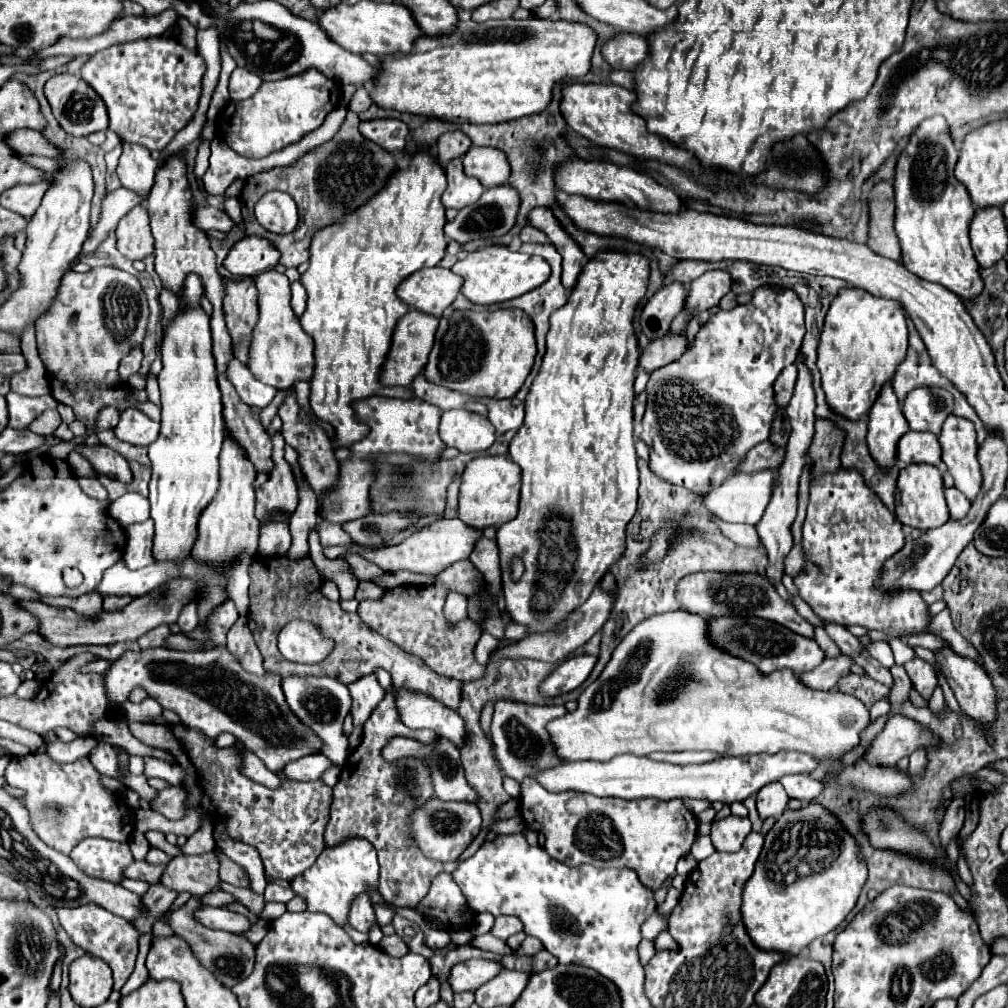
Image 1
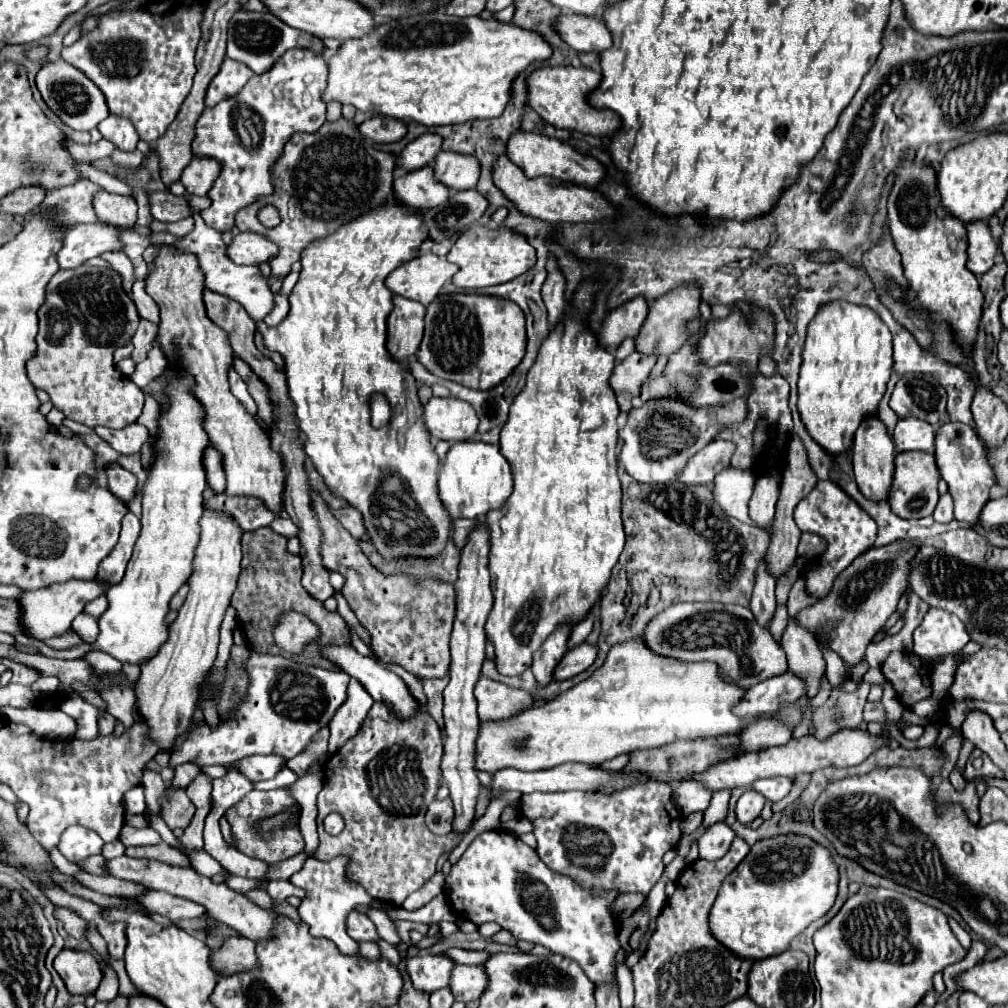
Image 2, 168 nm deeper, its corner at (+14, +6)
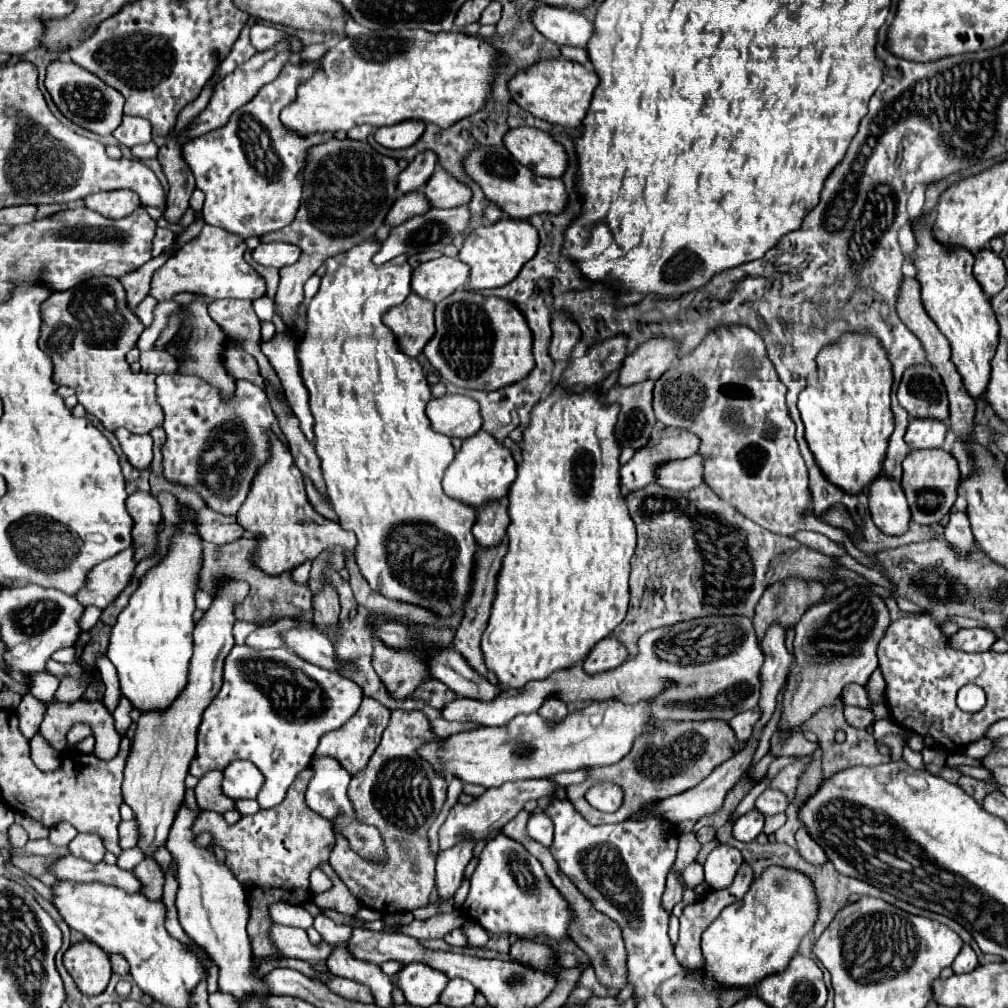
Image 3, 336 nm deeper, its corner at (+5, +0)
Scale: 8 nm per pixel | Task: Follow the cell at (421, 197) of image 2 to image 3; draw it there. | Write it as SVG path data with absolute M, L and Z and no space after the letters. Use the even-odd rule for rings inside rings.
M419 190L417 192L409 192L409 194L399 196L393 202L393 208L385 216L385 224L387 226L399 226L405 220L409 220L409 218L413 218L417 214L423 214L427 210L429 210L429 202L425 200L425 196Z

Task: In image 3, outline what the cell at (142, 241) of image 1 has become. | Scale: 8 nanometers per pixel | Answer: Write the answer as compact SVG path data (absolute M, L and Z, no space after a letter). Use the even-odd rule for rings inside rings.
M113 190L113 192L99 192L87 196L85 206L107 216L107 218L125 218L139 208L139 196L129 190Z

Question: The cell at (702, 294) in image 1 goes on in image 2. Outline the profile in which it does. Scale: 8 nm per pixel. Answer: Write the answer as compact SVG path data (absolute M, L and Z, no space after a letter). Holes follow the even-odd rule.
M680 286L680 290L672 290L672 294L664 294L664 298L656 298L650 302L648 318L636 338L636 350L642 354L672 354L676 352L688 338L684 328L684 320L698 318L700 290L692 290L692 286Z

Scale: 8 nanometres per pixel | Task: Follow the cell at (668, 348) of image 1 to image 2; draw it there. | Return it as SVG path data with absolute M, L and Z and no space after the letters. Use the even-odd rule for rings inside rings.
M632 352L628 358L624 358L620 364L616 364L614 374L610 378L610 386L614 388L618 406L624 414L632 408L630 400L640 394L640 386L648 378L656 360L658 360L658 356L654 356L654 354L646 356L640 352Z

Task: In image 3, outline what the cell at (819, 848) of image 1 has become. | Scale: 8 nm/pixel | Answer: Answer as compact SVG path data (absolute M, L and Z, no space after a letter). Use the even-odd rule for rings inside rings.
M767 868L761 878L753 880L749 892L743 900L737 900L729 908L721 912L721 916L703 932L701 950L705 956L705 976L713 980L721 988L753 988L765 976L783 972L797 952L801 938L813 928L817 920L817 902L811 880L795 870L787 868Z

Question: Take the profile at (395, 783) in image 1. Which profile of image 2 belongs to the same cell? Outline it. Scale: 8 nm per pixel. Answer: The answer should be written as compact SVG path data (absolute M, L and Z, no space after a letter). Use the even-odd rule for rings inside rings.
M374 702L372 708L370 708L370 712L368 712L368 718L364 720L364 726L362 726L360 734L356 734L356 738L350 738L340 750L336 750L334 754L330 754L330 758L328 758L326 764L324 764L324 786L322 786L320 794L318 794L318 818L316 818L318 834L320 834L320 844L318 844L316 852L314 852L314 858L316 858L316 860L330 860L330 858L334 858L334 856L338 856L338 854L348 854L348 856L350 856L348 876L350 876L352 880L360 882L370 896L374 896L374 898L378 898L378 900L382 900L382 902L400 906L412 892L416 892L428 878L434 876L438 858L440 858L444 852L450 852L468 833L468 831L464 833L452 831L445 836L432 836L430 830L424 830L424 836L422 836L422 824L424 824L426 808L428 808L428 804L434 800L436 790L438 790L438 784L440 784L440 778L442 778L442 776L440 776L440 760L442 760L442 732L440 732L438 724L432 720L432 716L430 716L428 712L422 712L422 714L416 716L414 720L398 722L394 716L388 714L388 710L386 710L386 706L384 706L382 702ZM330 812L338 812L338 814L344 818L344 824L346 824L346 826L344 826L344 830L342 830L338 836L328 834L328 832L324 830L324 826L322 826L322 820L324 820Z

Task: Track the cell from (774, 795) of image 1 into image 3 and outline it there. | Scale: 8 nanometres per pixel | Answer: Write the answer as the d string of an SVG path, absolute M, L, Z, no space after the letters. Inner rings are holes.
M757 810L747 812L733 824L733 838L737 838L739 842L753 842L763 830L763 818L765 816L761 816L761 812Z

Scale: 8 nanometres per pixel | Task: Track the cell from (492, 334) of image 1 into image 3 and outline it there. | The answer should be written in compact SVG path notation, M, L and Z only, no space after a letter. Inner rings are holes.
M457 290L449 300L441 300L435 308L435 326L437 332L425 346L423 354L427 360L433 364L433 368L439 370L439 374L449 380L451 384L459 388L473 388L473 386L483 386L479 390L499 390L503 386L515 384L523 380L531 370L533 370L533 354L531 354L531 344L533 344L533 334L527 326L525 316L521 310L503 298L485 298L473 290Z

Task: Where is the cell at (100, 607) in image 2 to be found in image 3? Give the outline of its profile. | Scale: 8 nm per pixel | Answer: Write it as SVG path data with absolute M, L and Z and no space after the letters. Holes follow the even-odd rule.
M87 606L85 612L81 614L81 624L79 624L79 628L81 628L81 630L89 630L89 628L93 628L93 626L97 624L99 616L101 616L101 610L99 610L99 608Z

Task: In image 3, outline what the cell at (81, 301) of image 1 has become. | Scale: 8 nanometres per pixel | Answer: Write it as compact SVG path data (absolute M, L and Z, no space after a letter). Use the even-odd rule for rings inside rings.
M95 278L87 280L71 290L53 292L41 306L41 338L39 348L47 352L55 366L55 382L69 386L77 392L79 404L93 416L97 416L103 426L111 432L117 428L127 428L133 434L149 434L153 428L163 426L163 412L157 404L155 394L155 374L133 374L131 366L125 360L125 354L135 348L145 326L129 310L125 300L125 290L117 278Z

